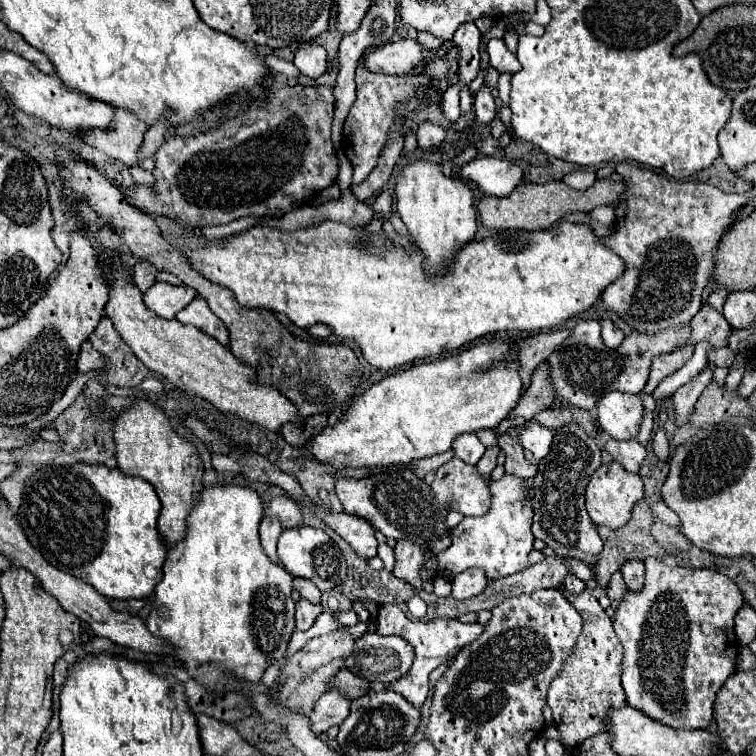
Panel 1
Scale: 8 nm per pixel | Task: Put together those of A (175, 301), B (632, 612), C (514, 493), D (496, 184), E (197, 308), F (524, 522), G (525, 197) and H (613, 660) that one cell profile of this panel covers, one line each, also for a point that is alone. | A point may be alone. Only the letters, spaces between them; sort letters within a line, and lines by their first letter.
A
B
C F
D
E
G
H

